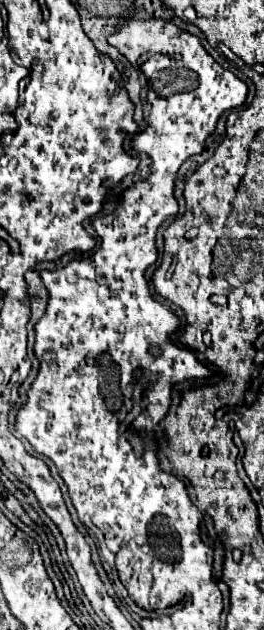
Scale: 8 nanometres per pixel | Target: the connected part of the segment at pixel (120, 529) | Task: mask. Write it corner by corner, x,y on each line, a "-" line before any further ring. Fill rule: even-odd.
149,18
149,20
129,20
119,32
115,32
113,36
109,36
109,44
115,46
131,64
133,68
139,72
139,78
141,78
141,102
143,102
143,110
145,110
145,122
147,122
147,128
137,134
133,138
133,146
135,150
141,150
141,152
147,152
151,156
151,176
143,182
137,182
133,184
129,190
123,192
123,204
121,208
115,212
115,214
109,214
105,218
95,218
93,220
93,226
101,238
101,248
95,250
93,254
85,259
73,260
64,268
59,270
53,270
53,272
47,272
43,270
41,272
41,278
43,278
43,284
47,286
49,290
49,304
47,304
47,312
45,316
35,324
35,334
37,334
37,340
35,340
35,354
41,362
41,368
39,368
39,376
35,378
31,390
27,392
29,400
25,404
25,408
19,410
17,414
17,432
29,440
29,444
43,456
51,458
61,474
61,478
65,480
67,488
69,488
69,496
73,500
73,506
79,514
79,518
89,516
91,522
103,532
105,536
105,542
107,542
107,548
111,552
115,552
117,560
117,570
119,570
119,578
123,582
123,586
129,590
129,596
133,598
135,604
147,608
147,610
155,610
155,608
167,608
171,604
177,604
179,600
183,600
187,596
187,592
191,592
193,596
195,594
201,594
203,586
213,582
211,578
211,566
213,566
213,550
207,550
207,546
201,542
199,538
199,510
189,502
189,496
187,496
187,490
185,490
185,484
181,480
177,480
175,476
163,472
159,468
159,462
157,462
157,456
155,456
155,450
149,450
149,448
141,448
135,440
133,440
133,424
131,426
125,426
121,428
121,422
125,420
129,408
131,408
131,382
135,378
135,374
141,374
141,372
151,372
151,370
167,370
165,374
165,380
173,380
173,382
181,382
181,380
187,380
187,378
203,378
203,376
209,376
211,372
197,360
197,357
188,348
180,347
173,342
173,332
177,330
179,326
179,320
177,316
165,308
163,304
155,302
149,294
149,288
147,288
147,280
145,280
145,268
149,264
153,264
157,260
157,246
155,246
155,234
157,234
157,228
171,216
177,216
179,212
179,204
177,204
177,198
173,194
173,186
175,186
175,174
177,170
181,168
181,164
195,156
195,154
201,154
203,152
203,144
207,140
207,136
213,134
215,126
217,126
217,120
219,116
225,112
225,110
231,110
231,108
239,108
245,104
247,100
247,84
241,82
233,72
227,72
223,66
219,66
211,54
201,46
199,38
177,28
175,24
171,22
165,22
161,18
-
153,348
159,348
159,354
151,352

